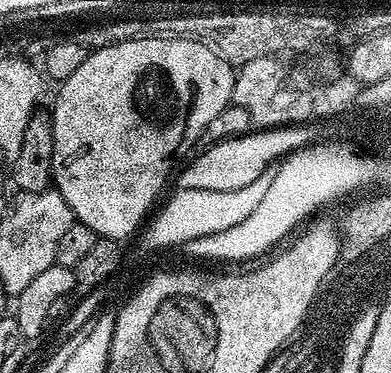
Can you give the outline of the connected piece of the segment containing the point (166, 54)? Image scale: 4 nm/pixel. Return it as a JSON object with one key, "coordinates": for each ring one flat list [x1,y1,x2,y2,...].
{"coordinates":[[172,36,161,40,129,40,121,44,106,46,100,50,90,51,81,68,78,68,73,76,58,83,59,95,55,98,55,110,50,111,51,127,53,128,53,160,51,161,53,186,59,191,65,204,69,204,69,208,75,213,76,222,85,224,101,238,124,240,123,238,129,237,135,229,138,231,144,225,145,219,143,220,143,217,147,213,149,213,148,215,152,213,151,205,154,204,155,197,162,192,163,185,166,184,167,177,171,174,171,169,173,169,173,174,176,167,196,149,201,132,205,132,205,128,209,128,209,123,217,117,217,112,232,105,231,93,235,77,236,71,206,42,200,42,186,36]]}

